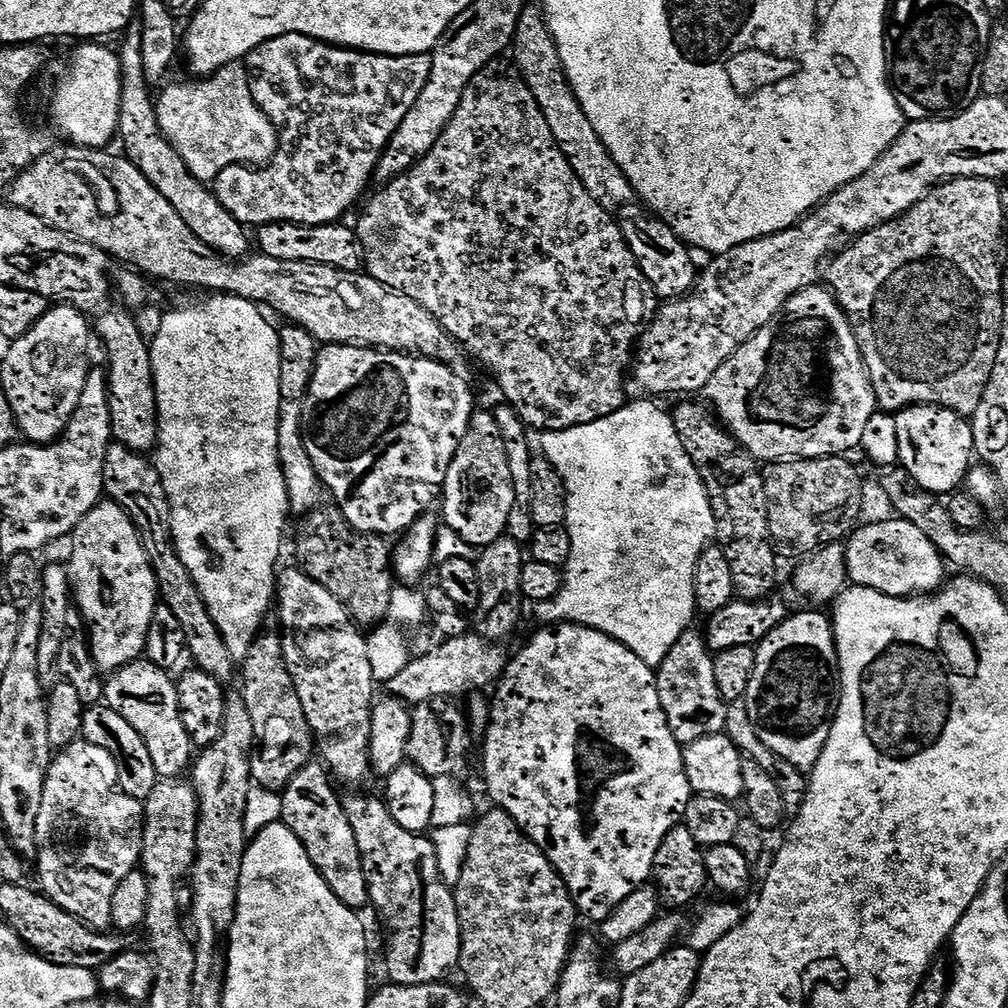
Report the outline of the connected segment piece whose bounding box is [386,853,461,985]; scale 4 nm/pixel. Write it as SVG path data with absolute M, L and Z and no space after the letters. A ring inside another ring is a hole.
M433 854L432 858L428 858L420 867L423 888L423 930L422 944L417 964L413 968L391 968L387 971L389 981L398 985L424 985L430 983L439 983L443 981L450 972L456 972L459 969L461 956L461 924L458 918L457 902L453 889L443 881L439 872L439 864L437 854Z

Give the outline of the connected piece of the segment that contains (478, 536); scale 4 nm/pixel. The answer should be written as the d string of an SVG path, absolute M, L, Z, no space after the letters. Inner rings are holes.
M473 411L471 427L472 429L468 431L465 436L461 436L458 450L446 470L446 478L444 479L442 489L444 520L448 523L449 530L452 531L454 535L461 536L466 543L485 546L492 544L507 533L510 510L518 497L512 485L510 461L504 453L504 441L493 431L493 429L496 428L495 415L493 415L491 411Z

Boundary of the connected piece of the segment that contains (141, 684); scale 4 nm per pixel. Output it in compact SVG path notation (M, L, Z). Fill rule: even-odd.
M141 658L111 673L104 684L102 700L107 707L122 714L130 726L134 726L146 750L150 750L150 762L154 762L157 777L180 778L193 763L194 745L180 718L173 677L168 677L160 666L148 658Z

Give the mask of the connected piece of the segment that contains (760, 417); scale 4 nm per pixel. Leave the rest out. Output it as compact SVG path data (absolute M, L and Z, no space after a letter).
M832 299L830 304L822 304L818 314L792 318L788 314L784 316L778 313L772 321L776 326L776 332L772 334L768 350L764 354L764 366L760 378L746 396L748 416L752 416L752 422L760 426L776 426L776 428L784 428L786 432L792 430L796 434L806 434L808 430L812 430L816 418L818 422L822 422L826 414L830 414L836 392L844 384L844 376L862 371L864 360L859 357L860 347L848 318L835 299Z

